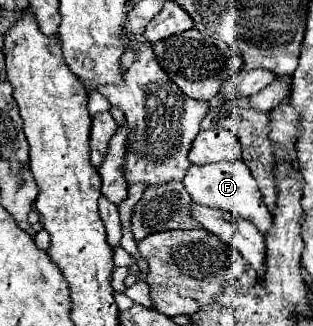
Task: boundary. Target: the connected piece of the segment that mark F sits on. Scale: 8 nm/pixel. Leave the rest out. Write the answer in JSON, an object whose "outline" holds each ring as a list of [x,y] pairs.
{"outline":[[[222,161],[222,163],[208,163],[208,165],[190,165],[182,179],[186,191],[190,193],[192,201],[200,205],[212,205],[216,209],[226,209],[238,217],[244,217],[252,221],[260,233],[266,233],[272,223],[270,223],[270,211],[262,201],[262,193],[256,185],[256,181],[250,175],[248,165],[244,161]]]}

